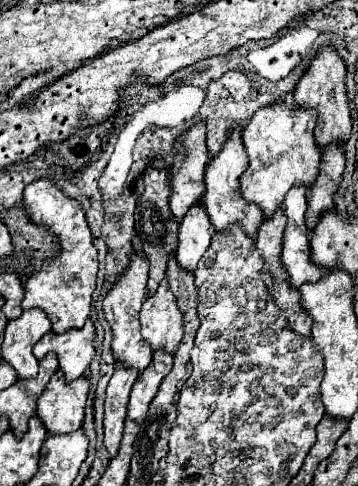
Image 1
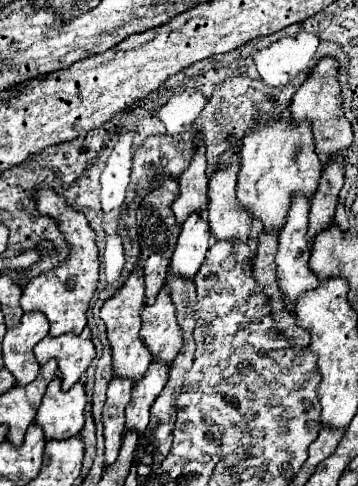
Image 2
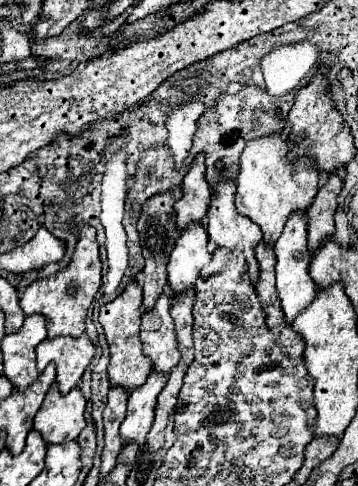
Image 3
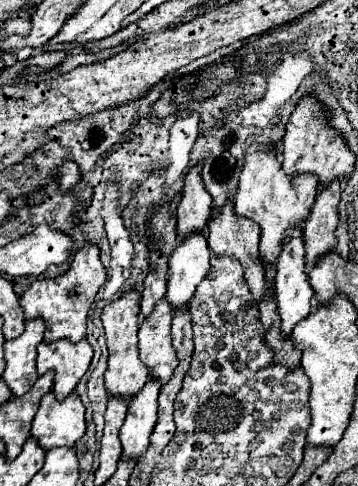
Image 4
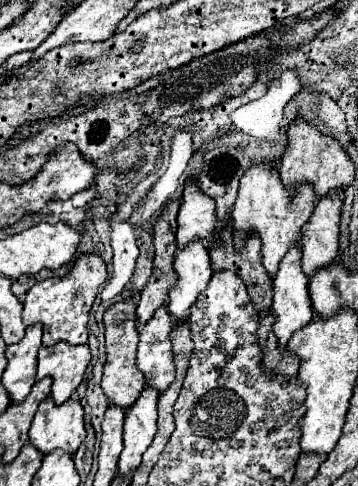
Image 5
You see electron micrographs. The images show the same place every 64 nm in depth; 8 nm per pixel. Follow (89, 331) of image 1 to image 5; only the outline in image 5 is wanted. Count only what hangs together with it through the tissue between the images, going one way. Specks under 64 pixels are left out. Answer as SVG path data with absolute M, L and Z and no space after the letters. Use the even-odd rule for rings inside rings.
M58 342L50 348L42 346L38 352L36 382L44 376L50 376L54 380L50 398L54 400L54 404L64 404L82 382L88 362L90 350L86 344L70 346L66 342Z

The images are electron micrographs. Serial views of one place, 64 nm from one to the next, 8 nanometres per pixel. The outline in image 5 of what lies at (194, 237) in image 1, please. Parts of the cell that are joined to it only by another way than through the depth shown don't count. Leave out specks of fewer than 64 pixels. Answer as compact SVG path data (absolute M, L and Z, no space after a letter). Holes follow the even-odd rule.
M200 240L188 244L174 256L174 270L178 274L178 284L168 294L168 314L174 324L184 324L190 318L190 306L196 302L198 294L204 292L208 280L212 278L208 250Z

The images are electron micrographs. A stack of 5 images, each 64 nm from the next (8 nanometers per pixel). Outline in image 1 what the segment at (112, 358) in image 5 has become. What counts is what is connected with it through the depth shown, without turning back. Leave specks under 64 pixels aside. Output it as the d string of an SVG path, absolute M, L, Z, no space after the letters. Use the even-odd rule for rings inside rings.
M134 254L130 266L126 268L122 278L112 286L112 290L106 294L106 298L102 302L104 318L108 320L108 324L112 328L114 358L120 360L120 364L124 368L134 368L138 372L144 372L148 368L148 364L152 362L152 348L148 348L148 344L144 344L144 340L140 336L140 320L138 320L142 302L146 300L146 278L148 278L148 262L144 260L144 256Z

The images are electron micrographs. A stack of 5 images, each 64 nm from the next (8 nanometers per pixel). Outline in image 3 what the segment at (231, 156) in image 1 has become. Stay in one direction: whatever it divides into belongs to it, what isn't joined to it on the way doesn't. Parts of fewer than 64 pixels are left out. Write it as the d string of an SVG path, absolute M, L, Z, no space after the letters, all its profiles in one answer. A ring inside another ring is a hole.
M218 182L216 190L214 190L214 196L212 196L210 210L208 210L206 230L208 230L210 242L212 242L216 248L228 248L228 250L242 250L242 252L244 252L250 282L256 286L258 276L260 276L260 268L258 268L258 260L256 260L256 256L254 256L254 250L256 250L256 246L260 244L260 240L262 240L262 232L260 232L260 226L258 226L258 224L254 224L252 220L248 220L246 216L240 216L240 214L236 212L236 208L234 208L234 194L236 194L234 182Z

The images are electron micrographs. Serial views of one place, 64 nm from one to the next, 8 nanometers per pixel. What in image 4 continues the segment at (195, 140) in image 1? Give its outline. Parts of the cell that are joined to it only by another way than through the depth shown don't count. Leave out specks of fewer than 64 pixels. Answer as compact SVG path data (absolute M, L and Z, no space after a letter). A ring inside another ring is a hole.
M200 166L190 168L184 180L182 200L176 208L178 216L178 238L184 240L192 232L204 232L204 228L210 222L212 216L212 196L204 190L202 178L200 178Z

